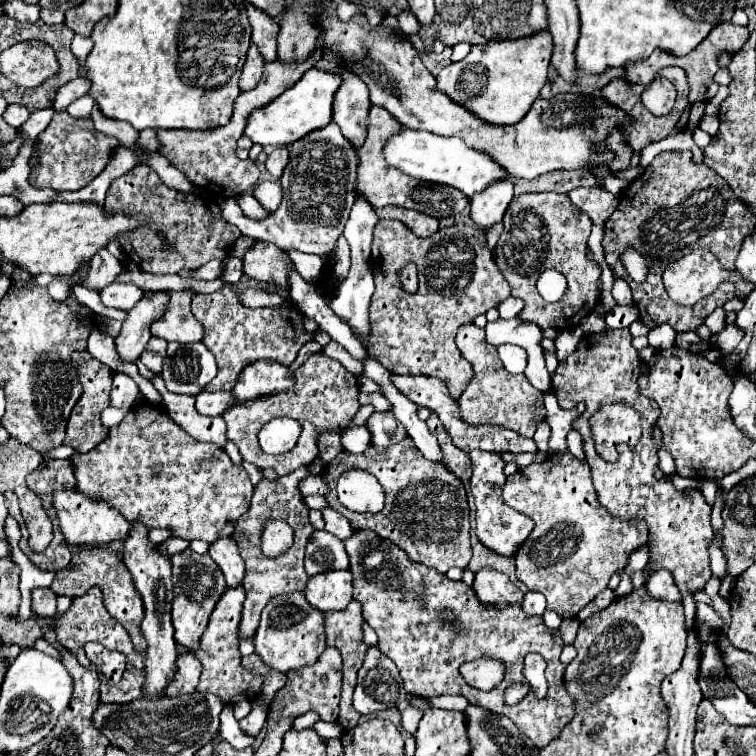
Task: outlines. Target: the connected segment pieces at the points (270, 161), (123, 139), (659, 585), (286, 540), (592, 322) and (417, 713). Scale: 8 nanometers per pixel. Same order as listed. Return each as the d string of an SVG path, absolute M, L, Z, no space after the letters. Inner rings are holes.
M285 146L283 148L275 148L269 154L269 158L267 158L267 170L269 170L269 174L275 176L275 178L281 178L287 162L289 162L289 150Z
M99 106L93 108L91 112L91 118L93 118L93 124L95 124L95 130L107 134L107 136L115 136L121 146L131 146L135 140L137 140L137 134L133 126L127 126L127 122L111 122L109 118L103 118L99 114Z
M657 570L655 574L651 574L651 578L647 580L647 590L653 598L681 600L681 592L675 586L675 580L671 578L669 570Z
M271 520L265 524L265 530L263 530L263 536L261 536L261 550L265 556L269 558L275 558L279 554L283 554L291 542L293 542L293 534L291 534L291 528L289 524L281 522L281 520Z
M595 313L590 314L581 321L580 328L586 335L599 333L606 328L605 319Z
M413 706L405 708L405 710L403 710L403 728L405 728L409 734L415 734L421 716L423 716L423 710L413 708Z

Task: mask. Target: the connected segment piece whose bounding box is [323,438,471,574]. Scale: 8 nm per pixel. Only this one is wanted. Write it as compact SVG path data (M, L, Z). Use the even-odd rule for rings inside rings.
M405 438L403 442L389 448L377 448L371 444L361 454L351 454L343 450L335 456L331 464L327 464L327 470L323 472L323 482L329 486L329 494L325 496L329 506L333 500L337 500L337 478L351 468L367 470L385 488L385 508L381 512L357 514L351 510L343 510L345 518L351 522L353 528L377 530L379 536L391 538L399 548L403 548L413 562L425 564L443 574L453 566L465 570L471 560L469 506L465 488L455 474L439 464L425 460L411 442L411 438Z

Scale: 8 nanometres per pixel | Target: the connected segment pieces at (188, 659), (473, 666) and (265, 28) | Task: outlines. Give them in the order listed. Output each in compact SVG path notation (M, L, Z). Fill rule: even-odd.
M179 648L179 658L177 658L177 674L169 682L167 690L163 690L165 696L181 696L181 694L191 694L195 692L199 684L199 674L203 666L201 662L191 654L191 650Z
M479 658L479 660L465 662L459 672L469 686L489 692L503 680L505 666L495 658Z
M251 4L247 6L249 22L253 26L253 44L259 48L261 56L265 62L277 60L277 34L279 34L279 24L265 12L253 8Z

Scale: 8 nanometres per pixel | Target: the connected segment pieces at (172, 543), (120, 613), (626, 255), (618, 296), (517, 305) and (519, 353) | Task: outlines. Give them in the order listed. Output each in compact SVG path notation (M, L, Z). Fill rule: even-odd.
M169 538L169 540L165 540L165 542L161 544L163 554L169 554L169 556L173 556L173 554L177 554L177 552L183 552L183 550L187 550L187 548L189 548L189 540L183 540L183 538Z
M95 546L93 548L81 548L79 552L73 554L71 564L67 568L59 570L55 574L55 580L51 582L51 590L57 596L69 596L71 599L84 595L93 586L97 586L103 592L103 604L105 604L107 612L117 622L121 622L127 628L127 632L129 632L135 648L139 652L147 650L147 640L143 638L143 634L139 630L141 620L143 620L143 614L145 614L143 600L141 600L141 596L135 590L131 572L125 568L125 564L123 564L123 560L119 558L117 552L107 550L107 548L95 548Z
M627 248L621 256L621 264L625 268L625 274L633 280L633 282L645 282L647 280L647 258L643 258L643 254L639 254L635 248Z
M615 280L613 284L613 298L615 298L615 302L619 302L619 304L631 304L633 302L632 292L629 290L629 284L625 282L625 280Z
M510 296L498 306L500 318L509 319L516 317L523 309L523 306L523 300Z
M505 344L505 346L498 346L497 352L507 372L513 372L513 374L523 374L525 372L527 352L523 348Z

